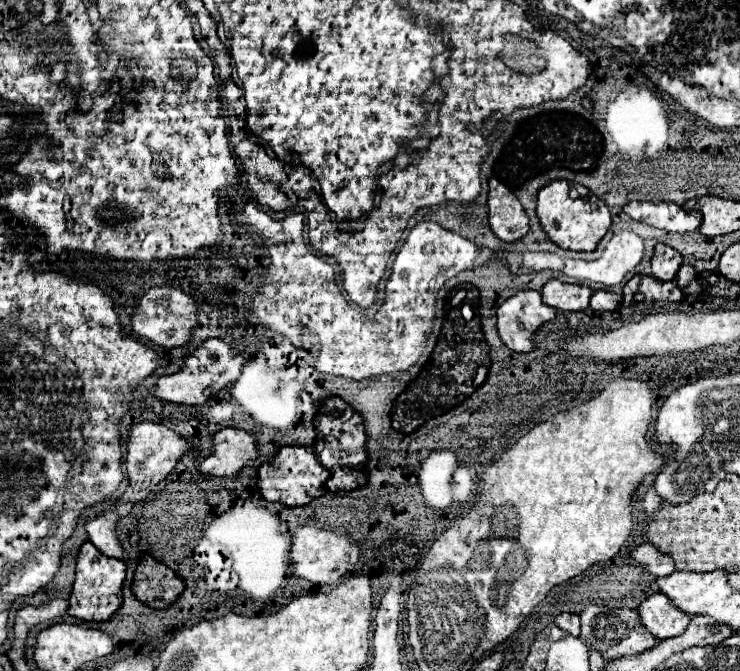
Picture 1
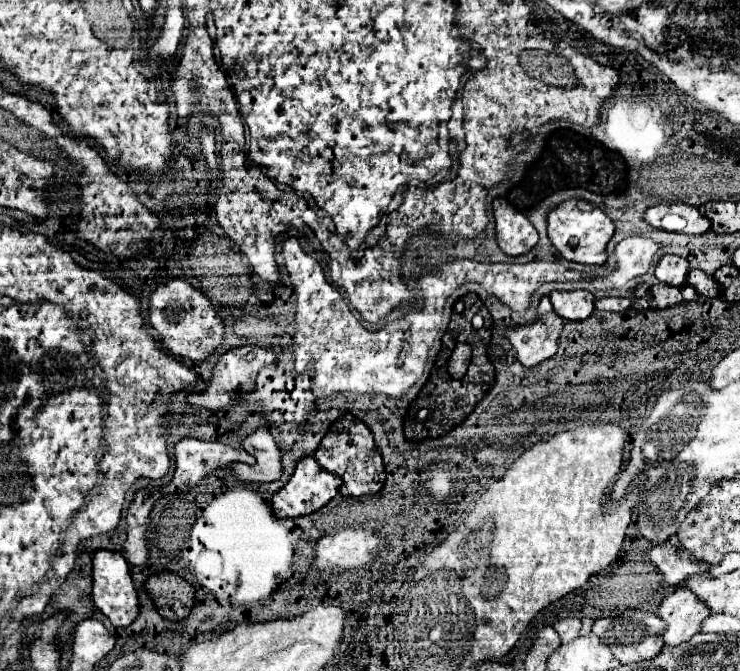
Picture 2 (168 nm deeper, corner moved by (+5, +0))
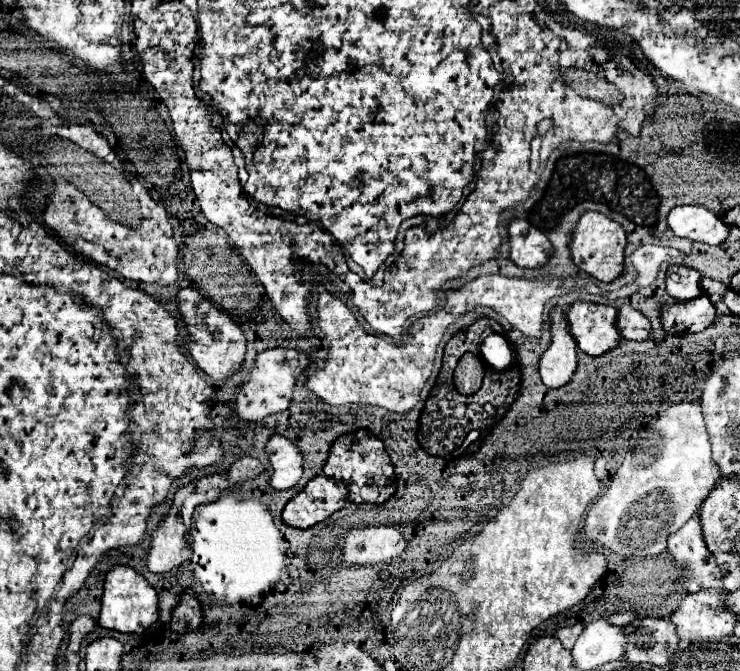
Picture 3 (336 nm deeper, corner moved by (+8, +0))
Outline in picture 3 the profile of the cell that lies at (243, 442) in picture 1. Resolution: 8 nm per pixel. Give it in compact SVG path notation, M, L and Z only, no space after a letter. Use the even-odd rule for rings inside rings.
M274 435L268 445L266 451L270 453L270 465L272 465L272 479L270 485L274 489L290 489L294 487L300 479L302 479L302 465L304 465L304 457L300 453L300 449L286 437L282 435Z

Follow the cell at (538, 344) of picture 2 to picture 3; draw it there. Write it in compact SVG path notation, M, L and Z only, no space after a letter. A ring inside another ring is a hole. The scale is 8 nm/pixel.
M554 307L552 313L552 343L540 359L540 377L546 387L558 389L572 381L572 375L578 367L576 341L570 333L566 313L560 307Z

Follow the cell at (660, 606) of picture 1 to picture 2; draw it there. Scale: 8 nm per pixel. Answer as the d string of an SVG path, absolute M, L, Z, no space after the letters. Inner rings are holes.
M675 589L661 601L657 615L667 623L667 629L661 633L663 643L679 645L699 631L709 609L689 589Z

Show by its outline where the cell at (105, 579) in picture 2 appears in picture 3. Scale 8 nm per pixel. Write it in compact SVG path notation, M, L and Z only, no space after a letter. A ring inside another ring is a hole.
M116 565L108 571L104 581L102 595L102 611L98 625L104 629L120 631L120 633L144 633L158 621L158 593L156 589L132 567Z

